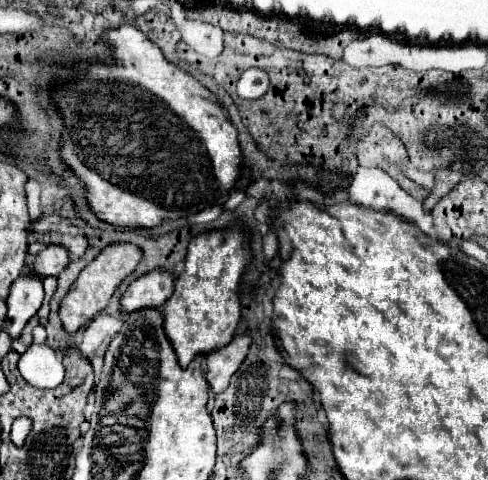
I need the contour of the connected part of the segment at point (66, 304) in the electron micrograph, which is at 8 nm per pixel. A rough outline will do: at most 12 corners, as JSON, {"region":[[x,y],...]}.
{"region":[[116,242],[80,272],[60,302],[68,332],[108,306],[114,290],[142,260]]}

